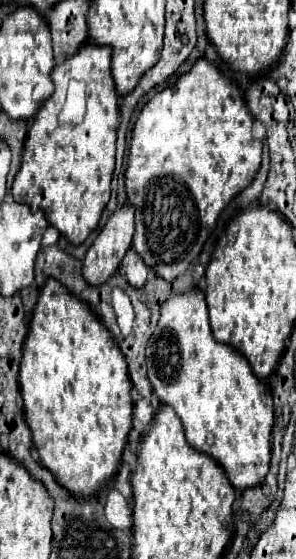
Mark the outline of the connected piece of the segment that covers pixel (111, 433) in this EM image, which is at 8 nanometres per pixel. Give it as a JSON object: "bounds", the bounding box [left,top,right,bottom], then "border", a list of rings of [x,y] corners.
{"bounds":[19,278,133,496],"border":[[[53,278],[45,280],[33,310],[29,334],[23,344],[19,386],[27,426],[33,434],[33,442],[43,466],[57,478],[61,486],[77,496],[91,496],[101,490],[117,472],[121,450],[125,448],[127,434],[131,430],[133,400],[127,360],[101,320],[75,294],[65,290],[65,286]]]}

